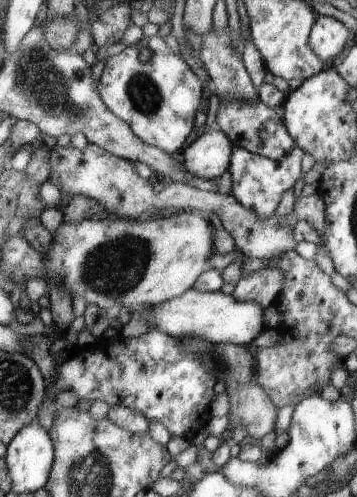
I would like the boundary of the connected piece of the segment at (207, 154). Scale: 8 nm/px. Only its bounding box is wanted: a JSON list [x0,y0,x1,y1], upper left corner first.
[183,129,234,180]

